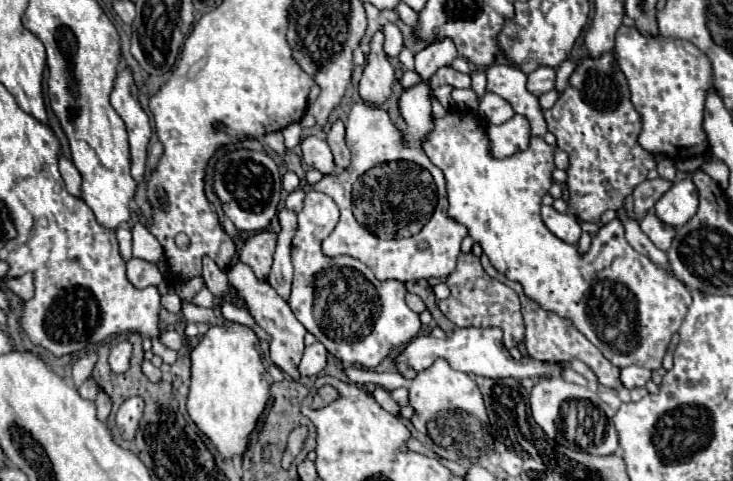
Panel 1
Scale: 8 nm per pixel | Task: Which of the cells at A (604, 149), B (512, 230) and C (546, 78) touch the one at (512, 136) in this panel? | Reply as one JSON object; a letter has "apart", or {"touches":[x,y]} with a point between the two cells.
{"A":"apart","B":{"touches":[507,156]},"C":"apart"}

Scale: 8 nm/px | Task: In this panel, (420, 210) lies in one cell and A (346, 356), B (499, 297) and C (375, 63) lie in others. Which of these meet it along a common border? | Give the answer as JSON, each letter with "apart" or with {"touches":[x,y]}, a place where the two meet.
{"A":{"touches":[345,254]},"B":{"touches":[455,266]},"C":{"touches":[370,104]}}

